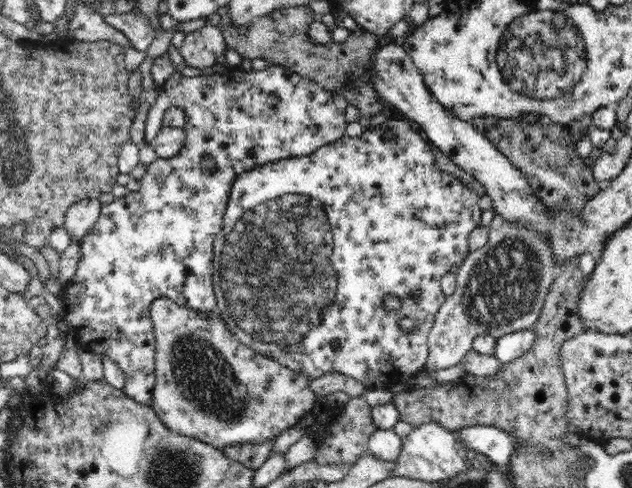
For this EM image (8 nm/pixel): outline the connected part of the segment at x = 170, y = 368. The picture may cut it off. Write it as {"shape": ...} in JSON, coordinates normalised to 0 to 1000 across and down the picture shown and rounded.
{"shape":[[[250,613],[239,627],[237,645],[241,652],[245,686],[245,783],[241,803],[237,834],[248,846],[248,852],[259,865],[259,871],[286,893],[309,898],[312,904],[331,910],[340,918],[369,914],[375,910],[413,910],[419,902],[435,902],[446,881],[464,875],[489,844],[497,844],[500,807],[489,795],[491,779],[476,764],[457,756],[397,713],[384,707],[369,678],[356,666],[347,639],[324,641],[324,637],[309,637],[277,623],[266,613]]]}

